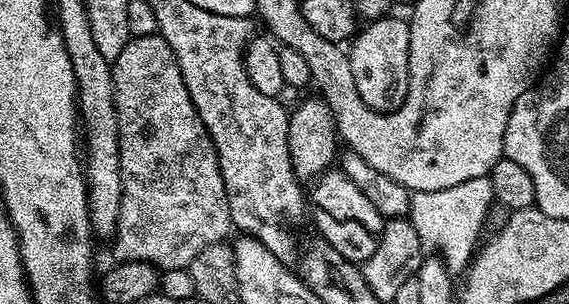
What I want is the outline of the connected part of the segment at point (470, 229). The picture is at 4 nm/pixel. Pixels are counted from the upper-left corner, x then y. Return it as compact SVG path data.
M489 177L470 179L441 191L413 192L408 220L416 228L423 250L437 253L452 275L460 275L469 268L473 260L476 241L494 202L494 192Z

